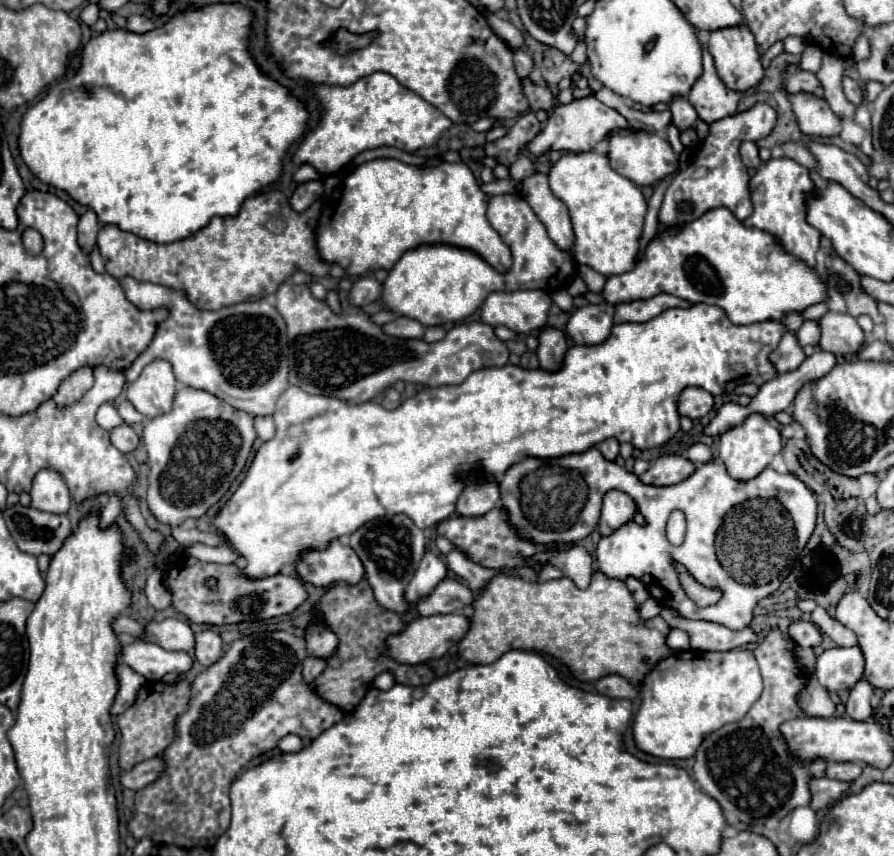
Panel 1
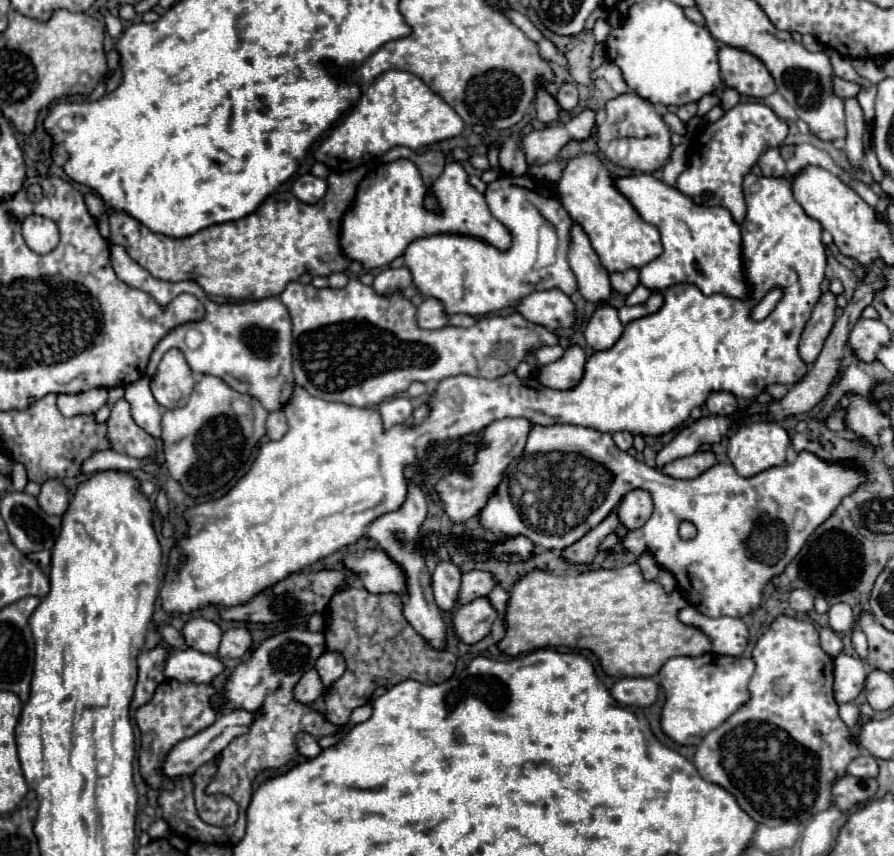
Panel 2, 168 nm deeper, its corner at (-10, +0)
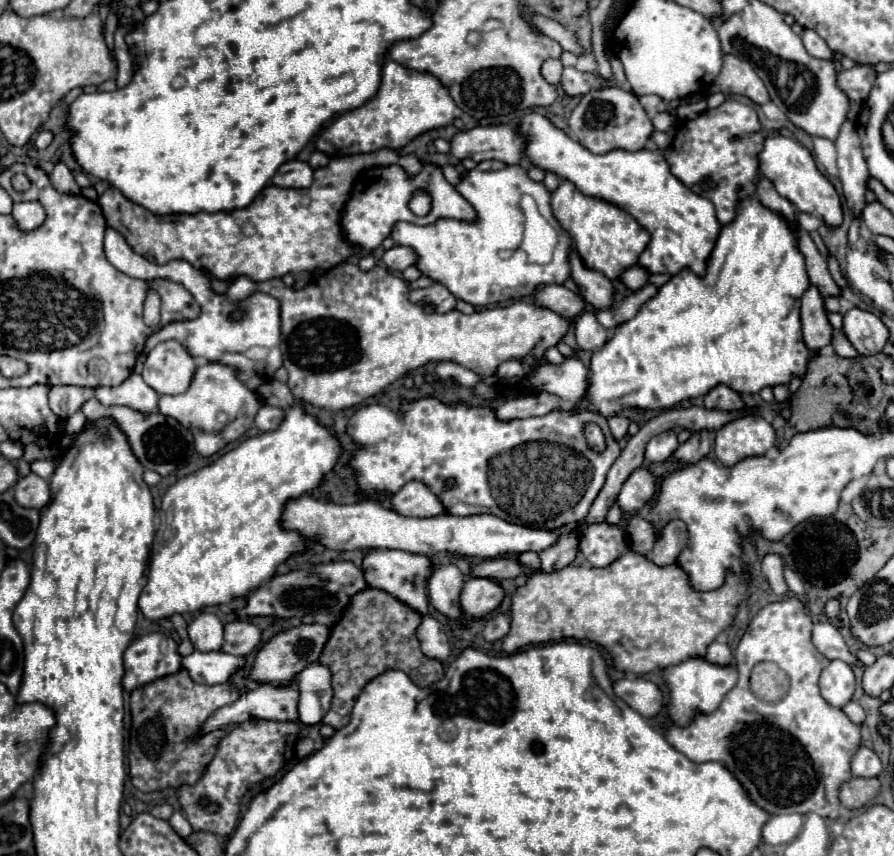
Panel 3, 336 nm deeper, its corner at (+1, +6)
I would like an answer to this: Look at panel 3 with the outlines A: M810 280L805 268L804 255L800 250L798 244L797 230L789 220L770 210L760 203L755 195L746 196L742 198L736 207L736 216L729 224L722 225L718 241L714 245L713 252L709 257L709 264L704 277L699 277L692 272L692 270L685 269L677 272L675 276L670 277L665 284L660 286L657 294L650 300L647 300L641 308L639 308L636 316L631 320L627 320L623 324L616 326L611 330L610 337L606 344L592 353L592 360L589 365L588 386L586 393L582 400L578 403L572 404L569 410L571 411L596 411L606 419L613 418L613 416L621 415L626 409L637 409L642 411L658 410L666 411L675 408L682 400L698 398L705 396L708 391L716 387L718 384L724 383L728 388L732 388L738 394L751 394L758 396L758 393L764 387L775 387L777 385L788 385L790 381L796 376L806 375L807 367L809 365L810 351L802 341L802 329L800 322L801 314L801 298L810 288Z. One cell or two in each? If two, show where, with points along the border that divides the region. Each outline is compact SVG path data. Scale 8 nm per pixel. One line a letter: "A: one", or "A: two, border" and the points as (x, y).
A: one

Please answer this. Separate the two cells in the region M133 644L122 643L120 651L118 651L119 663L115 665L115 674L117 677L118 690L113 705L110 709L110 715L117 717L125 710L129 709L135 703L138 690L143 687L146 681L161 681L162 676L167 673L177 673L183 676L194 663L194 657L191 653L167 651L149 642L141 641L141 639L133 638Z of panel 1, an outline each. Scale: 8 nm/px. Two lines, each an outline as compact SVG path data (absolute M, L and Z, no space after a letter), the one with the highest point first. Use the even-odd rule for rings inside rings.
M133 638L133 644L122 643L118 651L118 661L129 669L141 674L146 681L161 681L167 673L183 676L194 663L191 653L167 651L149 642Z
M120 662L115 665L114 670L117 677L118 690L110 709L110 715L117 717L118 714L122 714L135 703L138 690L146 683L146 678Z

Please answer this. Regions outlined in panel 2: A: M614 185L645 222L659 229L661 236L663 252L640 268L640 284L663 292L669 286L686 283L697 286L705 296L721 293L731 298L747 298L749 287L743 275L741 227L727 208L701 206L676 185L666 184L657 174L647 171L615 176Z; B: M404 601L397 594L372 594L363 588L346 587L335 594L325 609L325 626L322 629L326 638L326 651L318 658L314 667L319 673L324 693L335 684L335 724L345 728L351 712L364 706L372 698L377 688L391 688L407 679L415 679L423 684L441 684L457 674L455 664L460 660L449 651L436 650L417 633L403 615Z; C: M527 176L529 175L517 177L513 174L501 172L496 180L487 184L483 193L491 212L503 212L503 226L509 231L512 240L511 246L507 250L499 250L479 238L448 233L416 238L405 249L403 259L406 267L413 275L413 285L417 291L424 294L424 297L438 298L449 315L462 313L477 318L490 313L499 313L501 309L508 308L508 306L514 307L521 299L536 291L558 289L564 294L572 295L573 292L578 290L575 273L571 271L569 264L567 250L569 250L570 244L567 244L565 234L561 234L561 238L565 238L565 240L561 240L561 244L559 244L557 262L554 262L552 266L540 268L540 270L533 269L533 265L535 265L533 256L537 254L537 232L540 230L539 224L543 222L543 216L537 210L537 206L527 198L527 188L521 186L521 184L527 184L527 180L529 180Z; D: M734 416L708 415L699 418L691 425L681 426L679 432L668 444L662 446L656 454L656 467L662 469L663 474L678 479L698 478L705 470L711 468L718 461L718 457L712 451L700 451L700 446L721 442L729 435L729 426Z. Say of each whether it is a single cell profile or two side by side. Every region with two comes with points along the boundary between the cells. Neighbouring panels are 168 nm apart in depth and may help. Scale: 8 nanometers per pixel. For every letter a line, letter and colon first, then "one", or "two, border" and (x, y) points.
A: one
B: two, border (326, 651), (337, 652), (344, 659), (346, 666), (345, 671), (335, 684)
C: one
D: two, border (699, 450), (679, 457), (661, 468)

